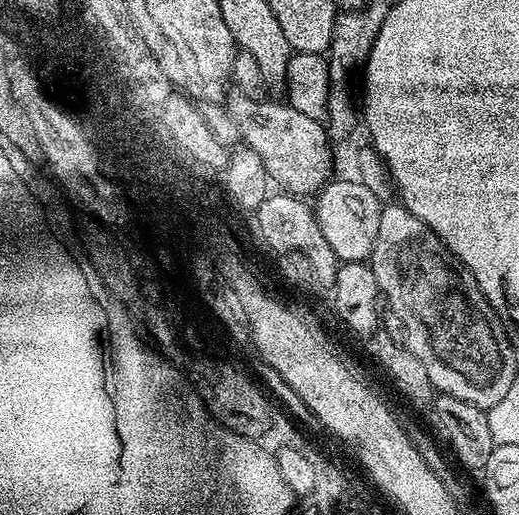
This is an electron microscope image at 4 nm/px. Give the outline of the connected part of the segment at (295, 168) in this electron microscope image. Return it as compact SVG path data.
M238 92L228 93L225 105L242 138L242 145L261 158L270 181L286 193L313 196L313 188L323 190L332 181L329 130L323 122L304 116L286 101L271 102L267 98L249 100Z

